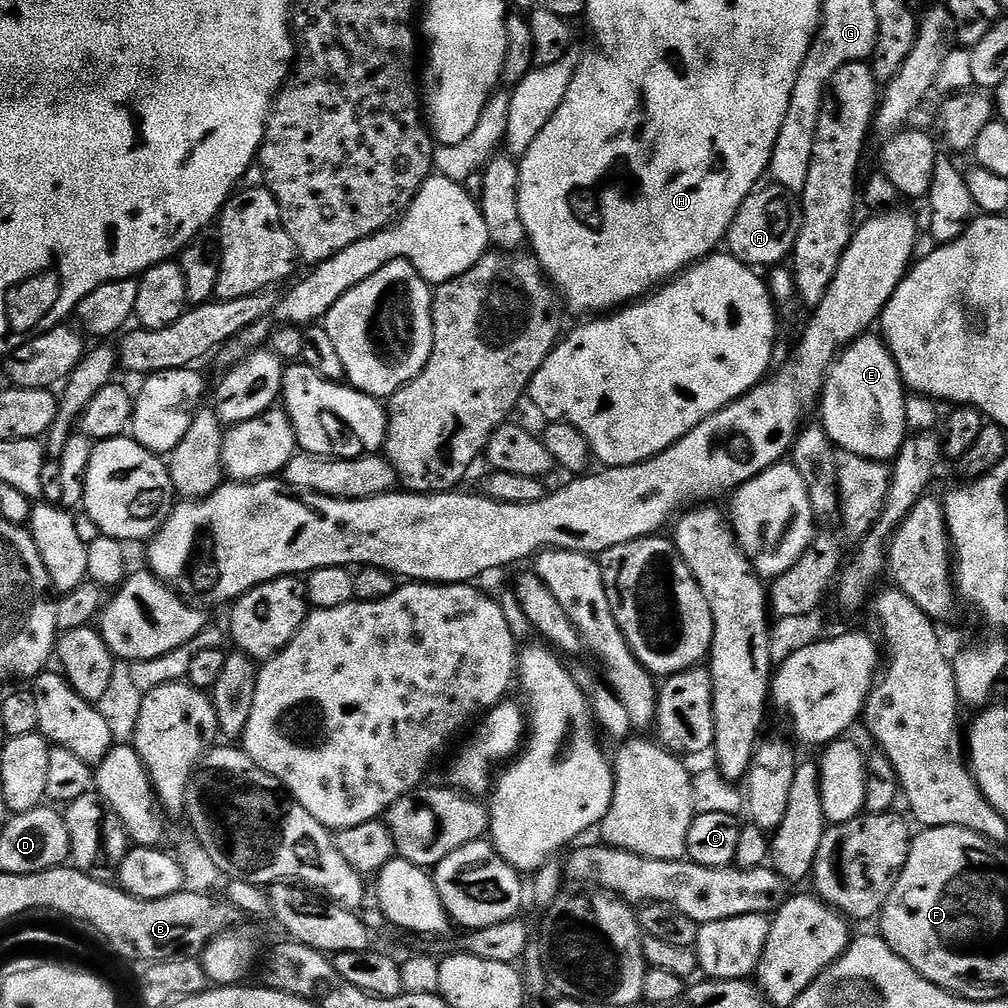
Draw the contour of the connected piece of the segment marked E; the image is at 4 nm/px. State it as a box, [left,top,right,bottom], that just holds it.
[818,334,910,462]

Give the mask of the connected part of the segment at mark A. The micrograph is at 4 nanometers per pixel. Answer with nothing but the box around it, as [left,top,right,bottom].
[725,184,798,268]

